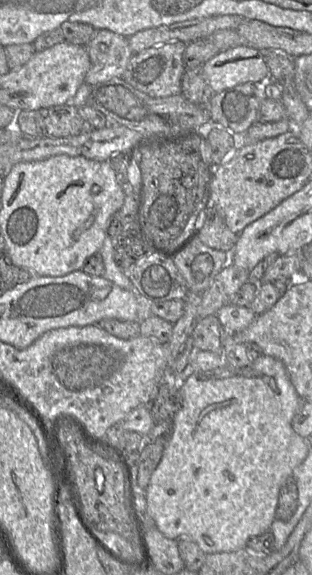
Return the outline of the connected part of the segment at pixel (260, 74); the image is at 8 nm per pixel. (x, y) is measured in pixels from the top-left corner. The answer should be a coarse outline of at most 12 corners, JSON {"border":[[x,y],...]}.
{"border":[[219,51],[202,68],[214,93],[270,79],[263,52]]}

